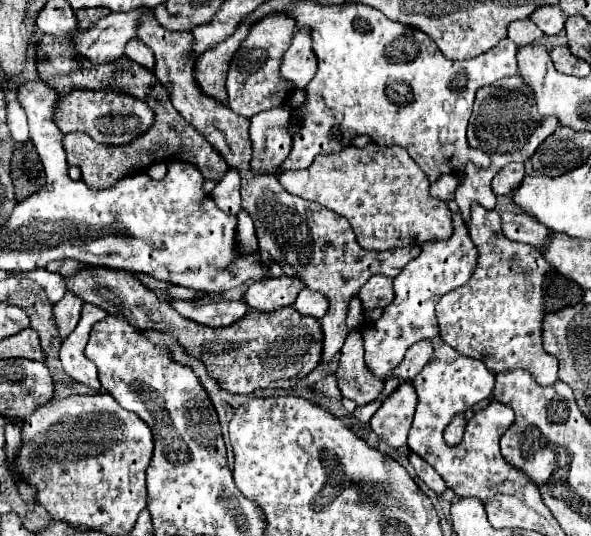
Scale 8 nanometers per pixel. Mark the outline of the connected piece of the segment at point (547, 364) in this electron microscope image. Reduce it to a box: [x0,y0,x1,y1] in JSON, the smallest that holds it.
[437,206,559,386]

